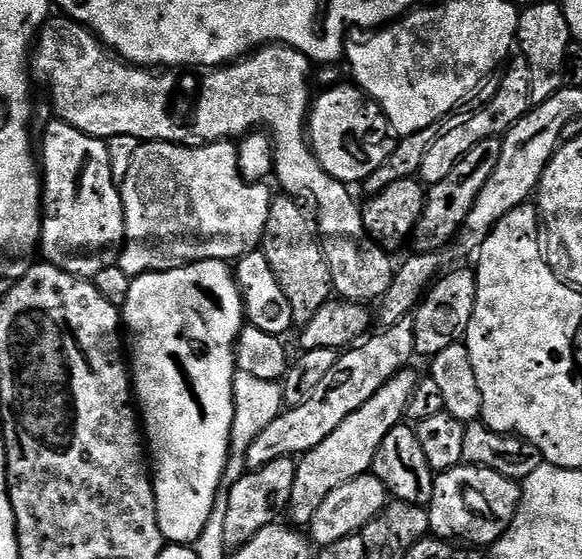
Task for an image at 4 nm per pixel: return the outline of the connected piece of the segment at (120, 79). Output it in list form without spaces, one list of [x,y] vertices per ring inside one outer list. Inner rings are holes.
[[[68,16],[50,17],[42,26],[31,50],[31,74],[41,86],[49,89],[48,101],[56,117],[62,122],[79,128],[87,136],[114,140],[113,138],[137,138],[141,142],[184,143],[185,130],[177,123],[173,111],[173,93],[177,90],[176,73],[154,72],[152,69],[135,66],[118,58],[112,49],[106,47],[98,35],[88,25]]]

